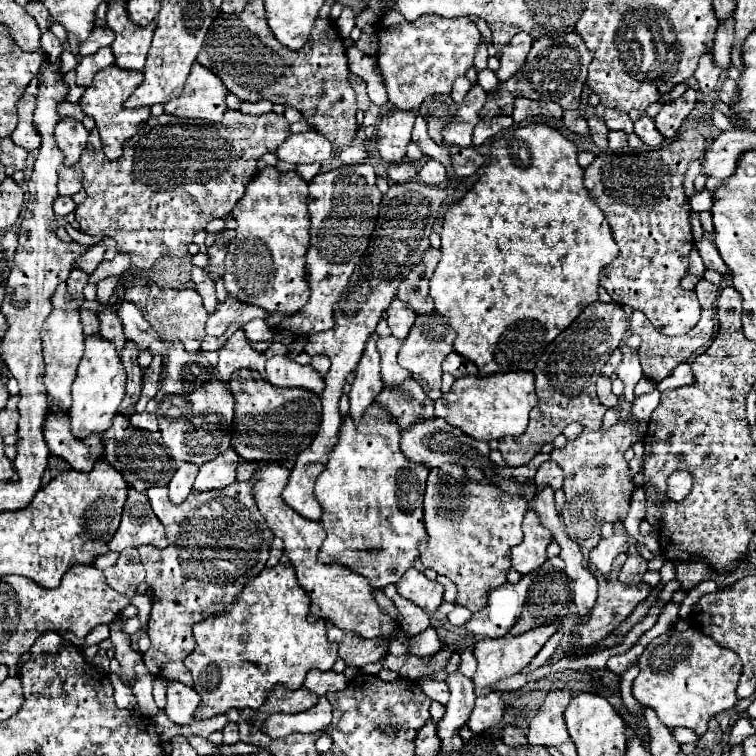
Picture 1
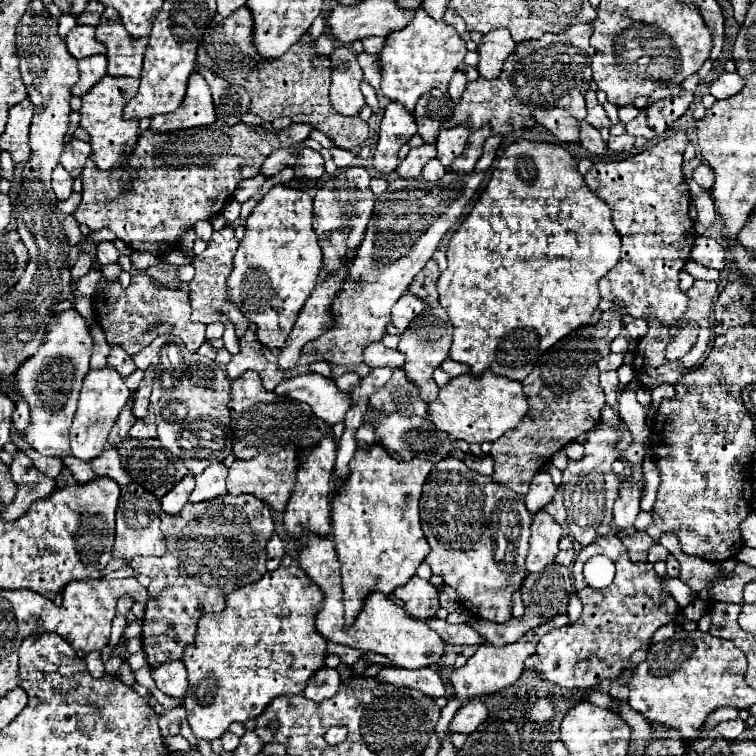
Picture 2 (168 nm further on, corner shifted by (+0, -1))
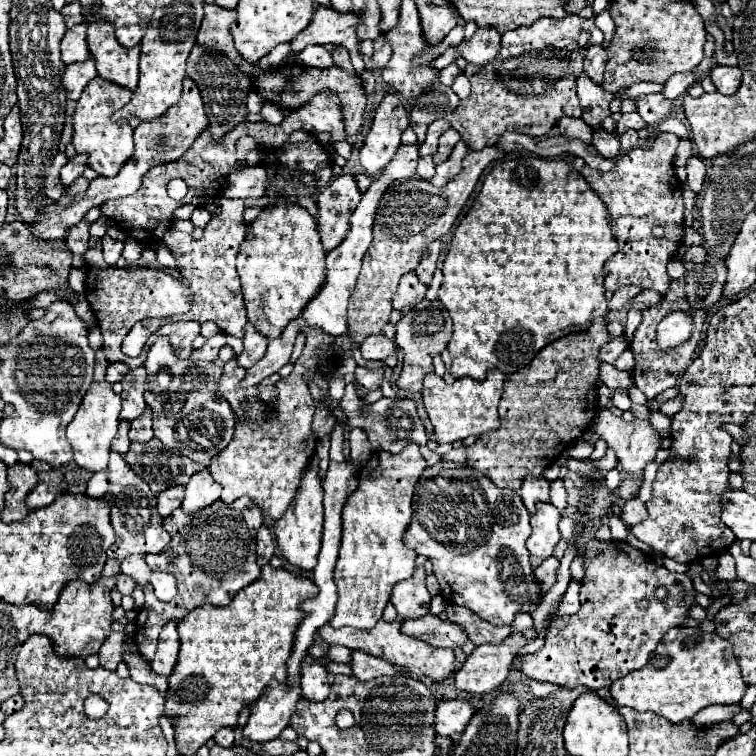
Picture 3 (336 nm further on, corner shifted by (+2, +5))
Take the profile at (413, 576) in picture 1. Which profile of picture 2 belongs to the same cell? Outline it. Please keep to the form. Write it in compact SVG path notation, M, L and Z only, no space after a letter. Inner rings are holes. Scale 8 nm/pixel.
M412 576L408 584L404 584L402 588L396 588L394 596L404 602L404 608L410 616L420 620L434 618L436 610L440 608L438 588L418 576Z

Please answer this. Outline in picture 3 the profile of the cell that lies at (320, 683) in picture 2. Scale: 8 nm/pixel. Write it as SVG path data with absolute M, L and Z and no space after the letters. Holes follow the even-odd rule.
M308 664L302 668L302 698L312 702L322 702L330 694L328 672L320 664Z

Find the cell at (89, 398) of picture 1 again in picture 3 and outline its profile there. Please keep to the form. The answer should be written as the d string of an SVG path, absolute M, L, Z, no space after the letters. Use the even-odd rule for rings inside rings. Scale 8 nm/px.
M92 382L90 390L86 392L80 410L76 412L74 420L66 428L66 438L72 444L74 450L74 462L88 470L88 472L100 472L108 466L108 454L110 454L110 444L118 432L118 414L120 414L122 398L112 392L112 384L108 382Z

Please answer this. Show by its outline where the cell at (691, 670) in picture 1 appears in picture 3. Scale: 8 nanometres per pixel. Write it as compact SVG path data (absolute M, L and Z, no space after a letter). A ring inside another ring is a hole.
M672 628L664 634L644 668L630 672L610 686L610 698L616 706L628 706L638 712L650 710L678 724L712 704L740 704L744 690L746 684L728 640L702 630Z

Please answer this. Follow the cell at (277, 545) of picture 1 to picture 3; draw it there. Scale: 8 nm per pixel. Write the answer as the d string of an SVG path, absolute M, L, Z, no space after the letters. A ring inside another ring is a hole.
M260 526L258 534L256 534L256 558L258 558L256 562L260 566L268 564L268 560L274 556L274 548L276 548L276 544L270 536L270 530L266 526Z

